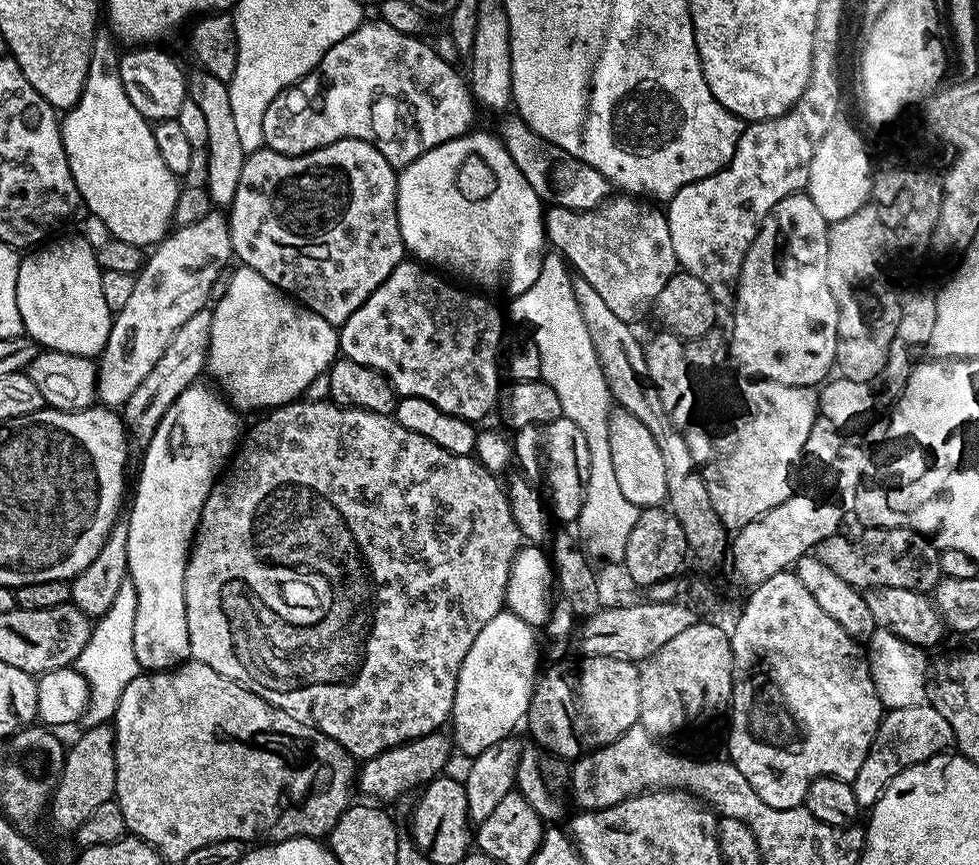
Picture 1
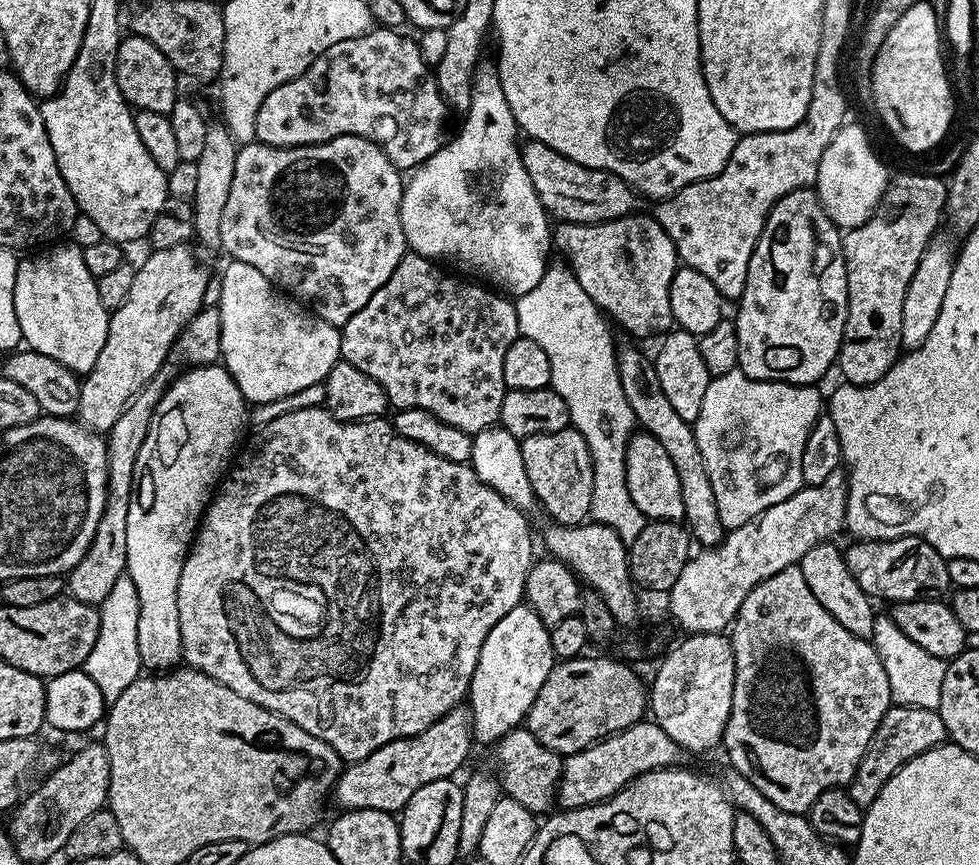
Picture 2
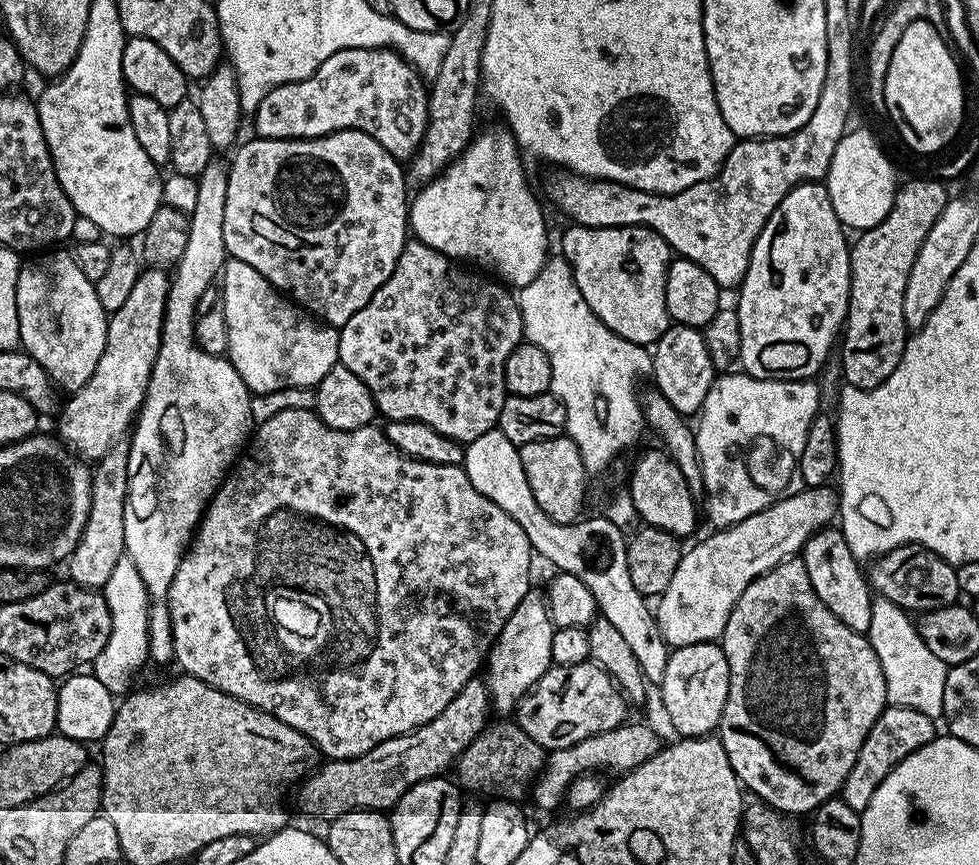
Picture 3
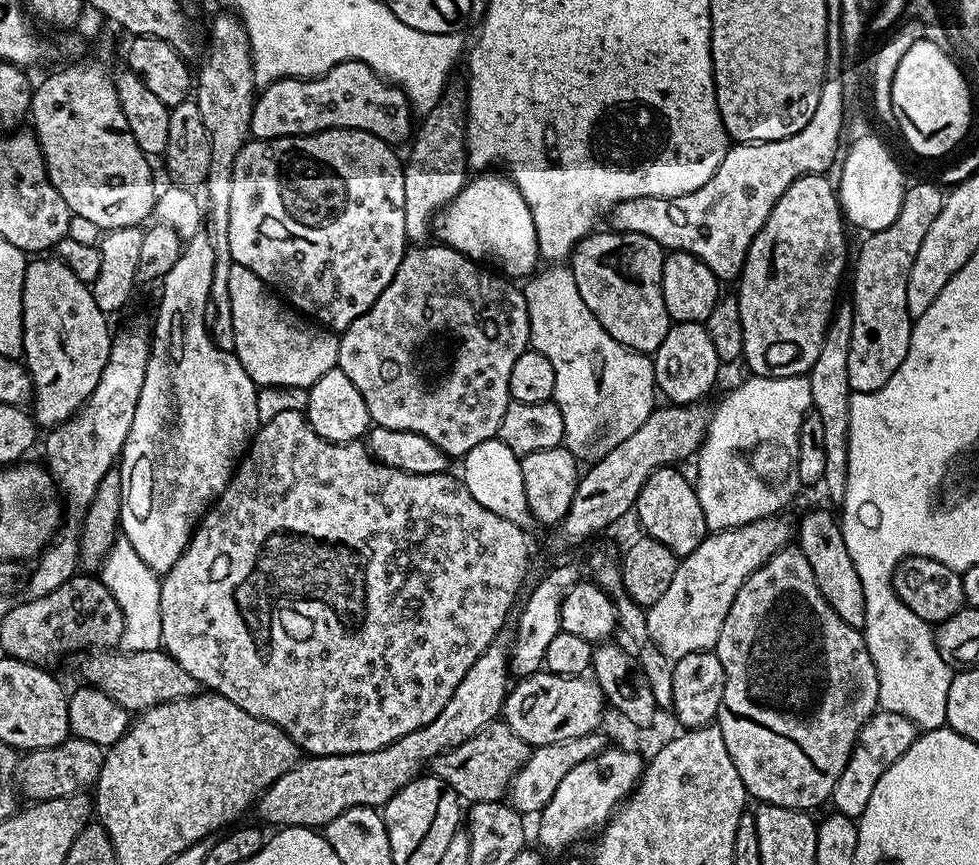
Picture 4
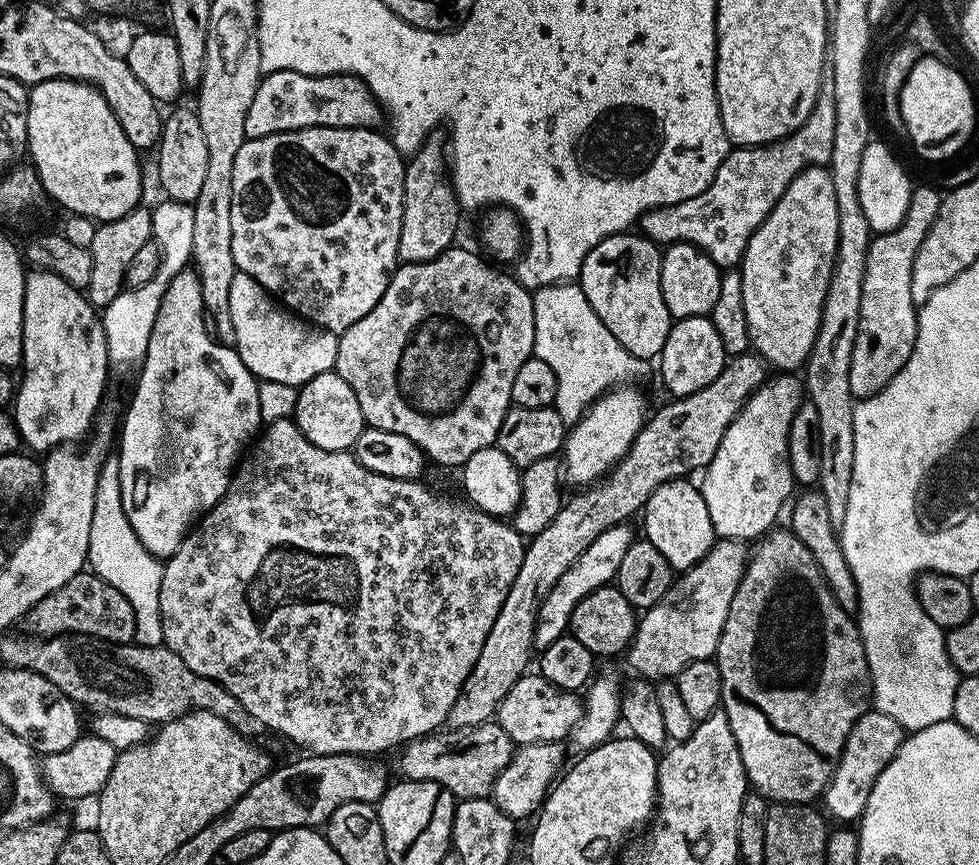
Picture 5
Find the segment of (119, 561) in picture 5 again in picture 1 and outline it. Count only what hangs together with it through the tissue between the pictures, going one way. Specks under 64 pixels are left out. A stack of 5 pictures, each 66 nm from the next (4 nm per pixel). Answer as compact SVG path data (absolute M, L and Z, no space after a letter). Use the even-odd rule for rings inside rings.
M125 579L119 588L114 602L110 602L110 610L95 621L90 638L86 642L86 650L76 659L75 669L88 683L87 719L92 722L108 722L116 715L118 698L122 698L122 690L142 669L138 658L134 658L134 614L136 613L136 591L132 581Z

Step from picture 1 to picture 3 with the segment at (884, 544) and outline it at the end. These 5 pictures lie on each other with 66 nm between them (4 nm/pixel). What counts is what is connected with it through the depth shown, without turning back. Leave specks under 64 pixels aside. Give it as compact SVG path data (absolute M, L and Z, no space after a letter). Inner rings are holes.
M903 544L871 561L866 579L875 595L894 602L909 614L950 606L961 599L955 567L920 544ZM872 567L872 569L870 568Z

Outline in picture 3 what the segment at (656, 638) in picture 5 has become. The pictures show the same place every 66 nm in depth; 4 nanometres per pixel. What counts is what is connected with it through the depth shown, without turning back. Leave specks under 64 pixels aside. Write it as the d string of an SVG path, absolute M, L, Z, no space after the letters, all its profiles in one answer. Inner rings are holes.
M804 488L742 522L713 531L713 536L698 541L689 552L687 549L680 557L678 570L674 570L674 578L670 578L670 586L654 604L658 630L669 649L719 641L730 610L742 598L742 590L783 560L793 559L819 528L829 527L837 519L838 496L830 489Z

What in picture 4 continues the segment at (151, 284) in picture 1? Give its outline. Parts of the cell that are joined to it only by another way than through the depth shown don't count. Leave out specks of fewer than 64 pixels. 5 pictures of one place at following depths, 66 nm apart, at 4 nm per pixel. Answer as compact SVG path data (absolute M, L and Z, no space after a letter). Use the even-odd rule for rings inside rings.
M132 324L120 333L117 331L112 338L102 378L98 378L98 386L94 386L88 403L70 419L55 425L44 440L42 460L56 481L59 495L66 505L67 519L69 516L75 522L83 521L84 512L98 490L98 482L102 482L105 474L113 471L119 461L134 422L134 410L138 410L151 345L152 337L145 325L143 328L140 324Z

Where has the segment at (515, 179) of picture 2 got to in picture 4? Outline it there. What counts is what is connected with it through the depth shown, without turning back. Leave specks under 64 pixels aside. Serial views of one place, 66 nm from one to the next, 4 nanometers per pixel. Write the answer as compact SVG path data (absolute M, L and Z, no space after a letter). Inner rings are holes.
M484 170L474 176L458 195L435 213L435 239L472 260L499 270L505 277L531 277L537 271L540 251L526 198L522 198L511 178L504 174L499 176L496 170Z

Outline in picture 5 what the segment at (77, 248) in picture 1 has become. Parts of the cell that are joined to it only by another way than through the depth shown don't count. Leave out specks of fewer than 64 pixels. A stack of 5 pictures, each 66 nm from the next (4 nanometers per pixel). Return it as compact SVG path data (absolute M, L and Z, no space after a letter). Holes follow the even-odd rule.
M43 270L29 271L24 278L24 325L22 326L22 346L24 347L24 358L22 361L24 377L22 377L21 380L19 377L18 387L14 392L14 409L16 408L16 412L14 411L14 419L16 422L16 430L20 433L21 441L23 441L25 445L28 443L29 446L33 448L29 449L36 454L46 454L52 448L57 448L59 444L71 444L73 442L83 441L85 437L93 431L94 421L101 411L101 409L99 410L100 399L104 396L104 383L107 382L108 371L110 371L110 365L108 363L108 343L106 342L106 334L104 333L104 322L98 315L97 309L93 308L87 295L85 295L81 289L70 286L70 282L66 282L66 278L58 278L58 274L45 272Z

